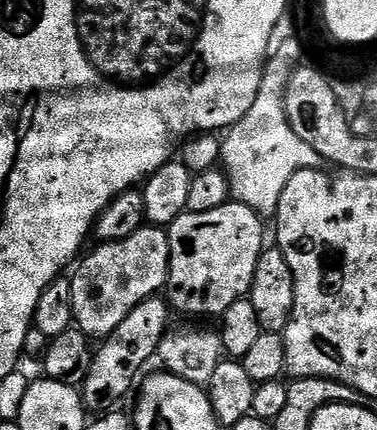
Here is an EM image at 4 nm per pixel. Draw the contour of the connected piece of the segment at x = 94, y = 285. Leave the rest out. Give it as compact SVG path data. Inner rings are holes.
M142 226L127 238L106 240L96 246L89 257L86 255L76 265L77 273L72 273L71 306L76 327L90 338L104 338L112 334L135 306L164 289L169 280L171 246L169 233L161 226Z

